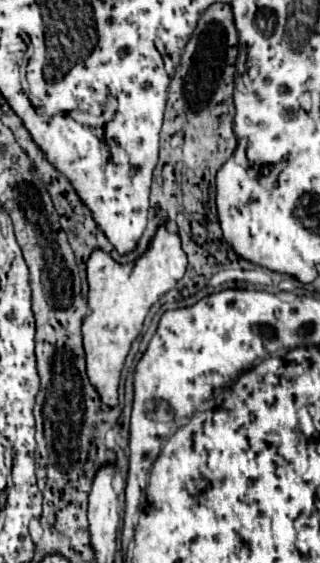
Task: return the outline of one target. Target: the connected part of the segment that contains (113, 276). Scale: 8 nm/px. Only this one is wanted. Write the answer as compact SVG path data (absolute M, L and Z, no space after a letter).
M160 223L148 249L130 265L118 263L102 249L96 249L88 259L88 307L90 315L82 323L84 351L86 351L86 371L90 383L100 391L104 403L114 407L118 403L118 383L124 359L130 351L132 341L142 331L142 323L150 307L168 293L178 279L186 273L186 253L182 251L180 235L170 233L166 223Z

